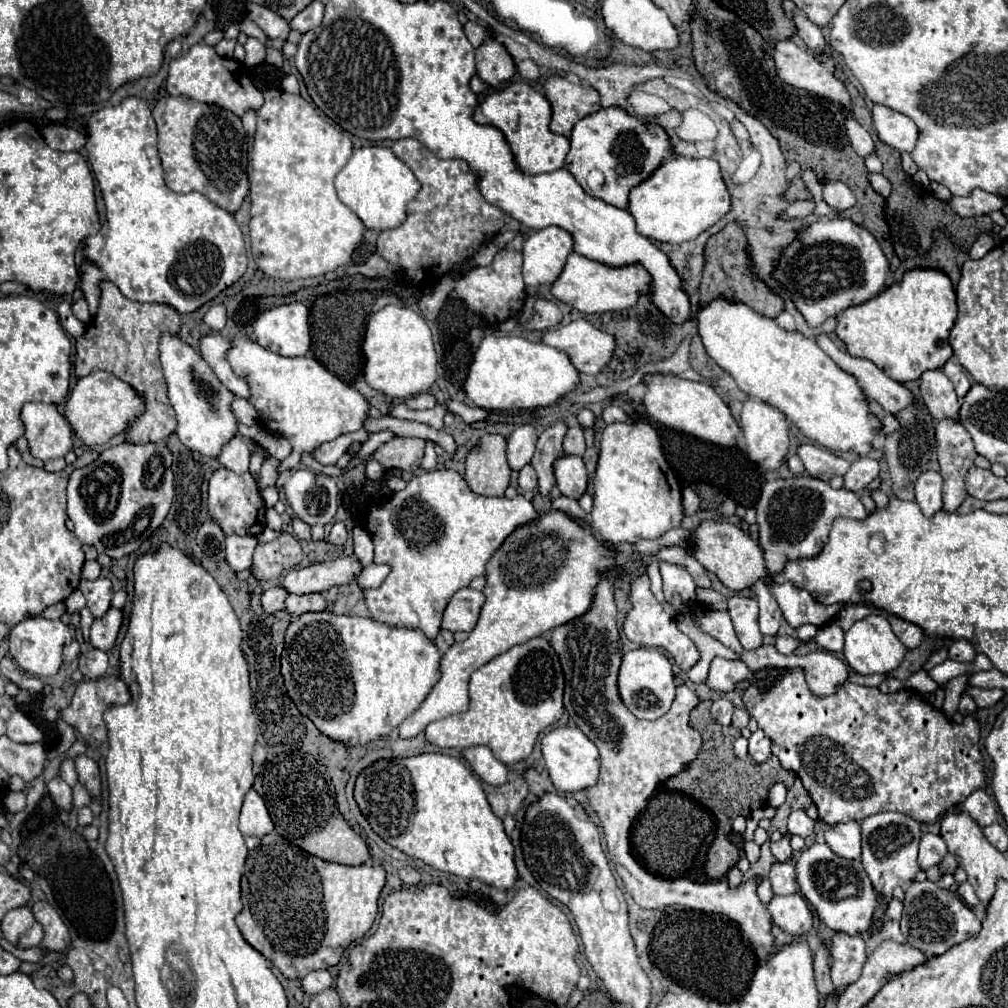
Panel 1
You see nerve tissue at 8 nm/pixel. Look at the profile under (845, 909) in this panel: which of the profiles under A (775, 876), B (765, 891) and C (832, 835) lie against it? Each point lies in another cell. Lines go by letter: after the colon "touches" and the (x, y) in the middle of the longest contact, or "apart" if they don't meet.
A: touches (796, 877)
B: apart
C: touches (838, 854)

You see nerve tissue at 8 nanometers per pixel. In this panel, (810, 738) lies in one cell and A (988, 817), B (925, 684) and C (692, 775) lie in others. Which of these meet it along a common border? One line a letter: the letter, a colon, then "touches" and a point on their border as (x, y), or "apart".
A: touches (971, 793)
B: touches (915, 691)
C: touches (788, 769)

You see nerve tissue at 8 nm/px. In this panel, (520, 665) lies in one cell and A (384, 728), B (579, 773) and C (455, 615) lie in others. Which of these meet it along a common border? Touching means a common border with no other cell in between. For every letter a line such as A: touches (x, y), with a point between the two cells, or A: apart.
A: apart
B: touches (545, 731)
C: apart

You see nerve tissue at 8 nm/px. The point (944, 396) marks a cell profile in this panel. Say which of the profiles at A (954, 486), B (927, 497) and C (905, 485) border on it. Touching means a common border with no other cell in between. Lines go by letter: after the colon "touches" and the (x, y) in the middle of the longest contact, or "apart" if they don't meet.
A: touches (947, 416)
B: apart
C: touches (928, 410)

